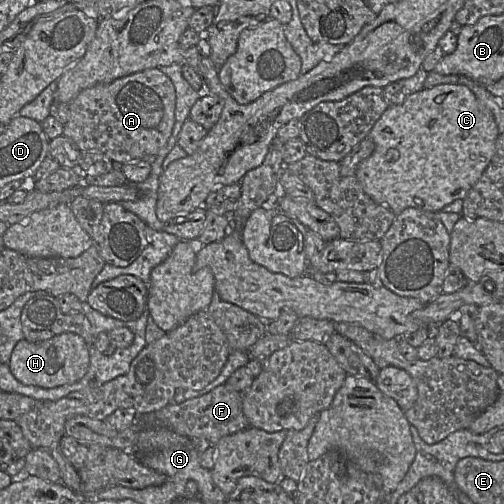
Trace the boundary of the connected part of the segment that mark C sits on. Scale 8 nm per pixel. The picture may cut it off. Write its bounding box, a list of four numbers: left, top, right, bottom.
[355,84,500,216]

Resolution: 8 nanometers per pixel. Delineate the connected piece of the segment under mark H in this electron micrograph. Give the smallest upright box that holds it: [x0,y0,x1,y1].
[8,332,90,388]

